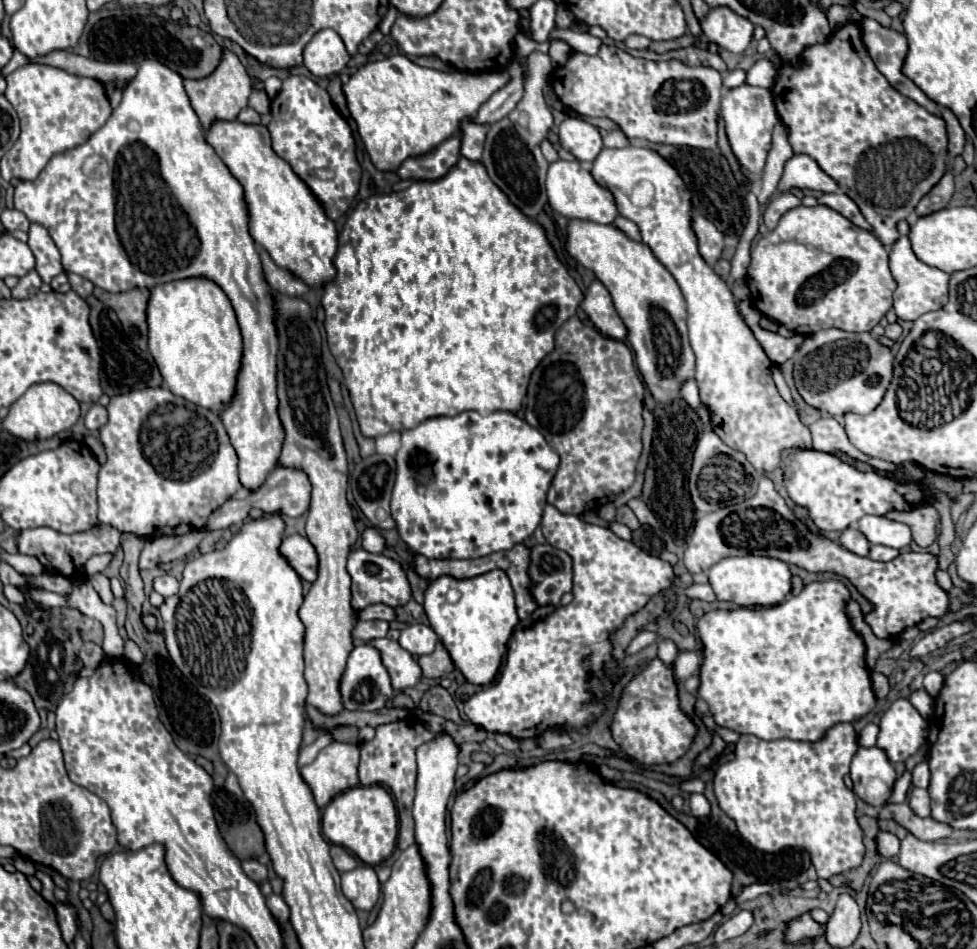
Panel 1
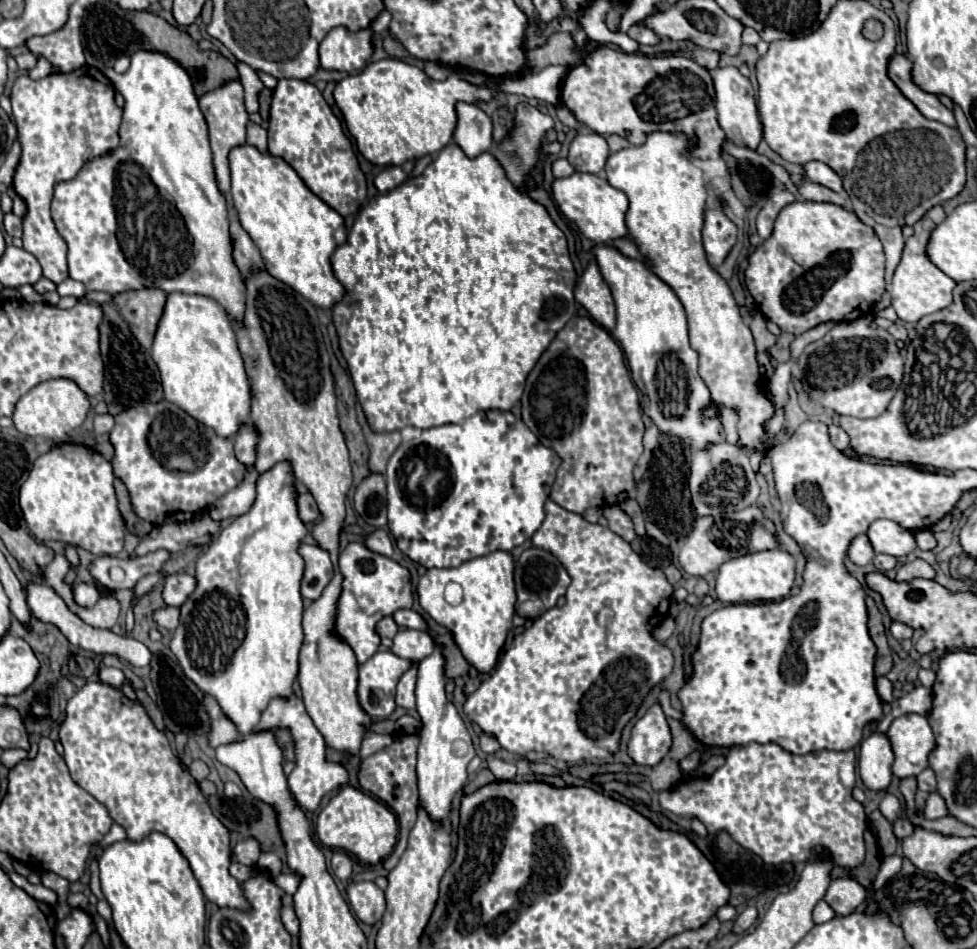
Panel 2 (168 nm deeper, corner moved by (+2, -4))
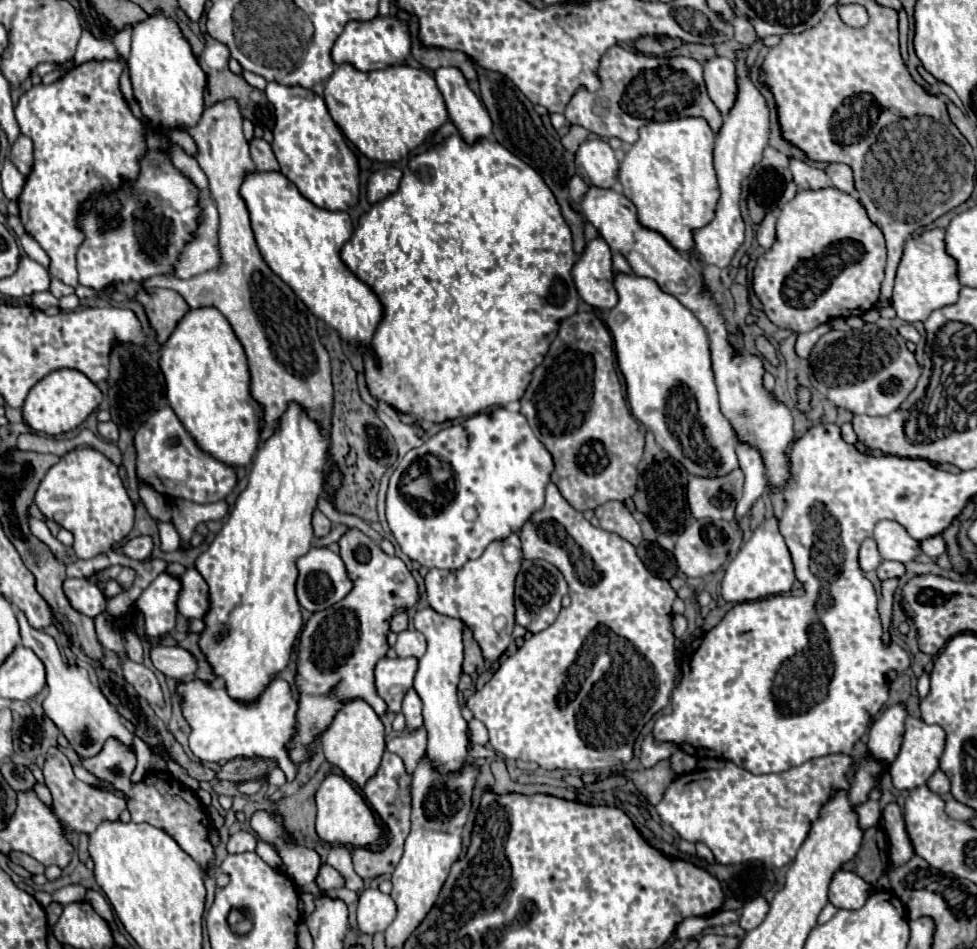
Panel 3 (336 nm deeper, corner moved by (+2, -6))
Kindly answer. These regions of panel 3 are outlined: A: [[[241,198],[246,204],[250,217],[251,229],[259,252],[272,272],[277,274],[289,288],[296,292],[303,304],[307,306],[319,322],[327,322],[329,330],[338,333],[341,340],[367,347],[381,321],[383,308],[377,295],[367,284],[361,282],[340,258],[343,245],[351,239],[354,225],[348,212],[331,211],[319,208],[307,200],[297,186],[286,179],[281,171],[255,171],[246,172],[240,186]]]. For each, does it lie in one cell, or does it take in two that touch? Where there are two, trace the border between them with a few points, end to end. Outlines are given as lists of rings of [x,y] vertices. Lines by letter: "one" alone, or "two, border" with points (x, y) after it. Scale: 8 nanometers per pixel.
A: one

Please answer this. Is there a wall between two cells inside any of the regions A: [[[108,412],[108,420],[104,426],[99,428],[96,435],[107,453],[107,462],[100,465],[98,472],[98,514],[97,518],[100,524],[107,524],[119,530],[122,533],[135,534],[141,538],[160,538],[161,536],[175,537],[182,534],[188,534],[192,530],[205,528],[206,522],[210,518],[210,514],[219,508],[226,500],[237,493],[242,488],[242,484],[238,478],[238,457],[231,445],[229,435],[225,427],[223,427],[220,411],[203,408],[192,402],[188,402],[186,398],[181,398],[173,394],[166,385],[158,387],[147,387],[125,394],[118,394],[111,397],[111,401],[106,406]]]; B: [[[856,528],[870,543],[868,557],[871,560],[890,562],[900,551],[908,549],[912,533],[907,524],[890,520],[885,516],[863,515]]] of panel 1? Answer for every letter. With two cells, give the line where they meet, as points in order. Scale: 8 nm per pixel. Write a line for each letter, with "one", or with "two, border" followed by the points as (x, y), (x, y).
A: one
B: two, border (870, 545), (887, 545), (899, 551)

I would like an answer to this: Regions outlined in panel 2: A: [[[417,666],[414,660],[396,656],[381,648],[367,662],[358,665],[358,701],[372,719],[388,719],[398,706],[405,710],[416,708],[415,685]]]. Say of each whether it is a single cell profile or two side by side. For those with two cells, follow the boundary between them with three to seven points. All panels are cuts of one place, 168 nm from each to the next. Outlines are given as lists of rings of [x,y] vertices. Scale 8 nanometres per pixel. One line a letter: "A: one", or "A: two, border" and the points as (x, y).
A: two, border (415, 664), (396, 683), (394, 699), (397, 706)

